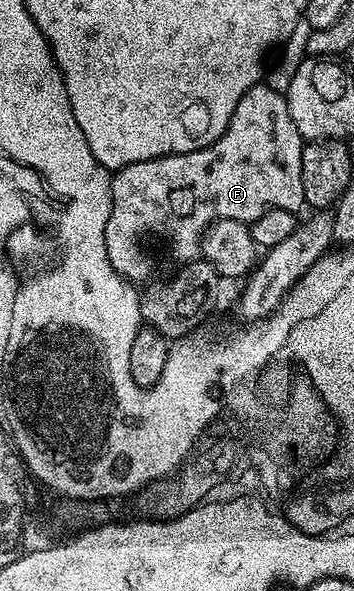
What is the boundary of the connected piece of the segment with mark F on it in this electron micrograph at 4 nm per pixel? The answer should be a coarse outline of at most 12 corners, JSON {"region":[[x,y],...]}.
{"region":[[287,98],[112,175],[117,273],[195,260],[214,219],[305,206]]}

